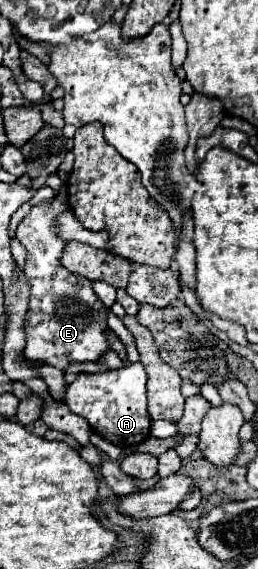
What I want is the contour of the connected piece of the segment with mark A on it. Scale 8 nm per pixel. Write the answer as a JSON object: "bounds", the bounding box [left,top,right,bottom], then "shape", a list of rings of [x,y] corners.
{"bounds":[64,363,150,447],"shape":[[[124,363],[120,369],[110,369],[102,373],[78,373],[76,381],[68,385],[64,403],[74,415],[84,417],[90,427],[104,439],[112,441],[118,447],[132,447],[150,437],[150,415],[146,409],[146,371],[140,363]]]}

